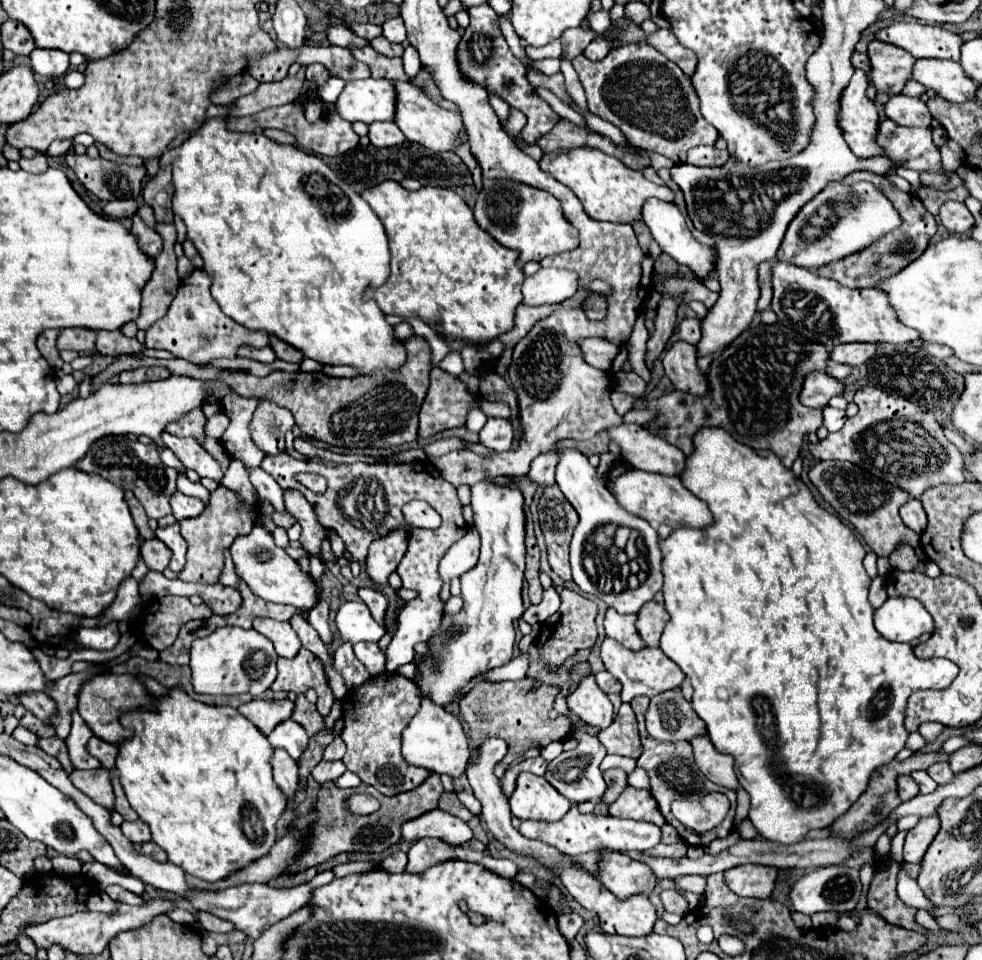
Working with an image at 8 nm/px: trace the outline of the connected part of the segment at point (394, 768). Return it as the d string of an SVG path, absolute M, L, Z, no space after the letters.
M397 672L371 676L359 686L359 690L351 688L343 698L345 726L341 732L341 740L347 746L347 754L343 758L347 770L355 772L365 784L371 784L385 796L395 796L423 784L431 772L427 768L407 764L401 754L401 734L417 714L419 706L421 698L415 684Z

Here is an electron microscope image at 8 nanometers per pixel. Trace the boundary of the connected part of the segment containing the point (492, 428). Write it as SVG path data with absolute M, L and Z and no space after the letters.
M489 418L483 430L479 432L479 440L483 446L491 450L497 450L497 452L509 450L513 444L513 426L509 424L509 420Z

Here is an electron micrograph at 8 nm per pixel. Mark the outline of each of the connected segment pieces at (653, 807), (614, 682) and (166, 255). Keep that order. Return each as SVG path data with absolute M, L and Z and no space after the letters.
M627 786L621 796L609 806L609 814L617 818L652 822L659 827L666 823L660 810L657 810L657 802L651 792L637 790L633 786Z
M599 672L597 674L597 684L605 694L619 694L621 692L621 684L617 678L613 678L609 672Z
M157 222L157 232L163 236L163 250L155 258L157 266L153 270L151 280L143 290L143 308L137 320L139 330L151 328L159 318L163 318L173 302L181 278L177 276L177 256L173 252L173 244L177 240L173 222Z

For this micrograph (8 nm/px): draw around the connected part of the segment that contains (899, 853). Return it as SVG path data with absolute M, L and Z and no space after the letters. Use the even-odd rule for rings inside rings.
M897 832L897 836L893 838L893 844L891 844L891 858L895 862L903 862L903 840L905 840L905 834L907 832Z

